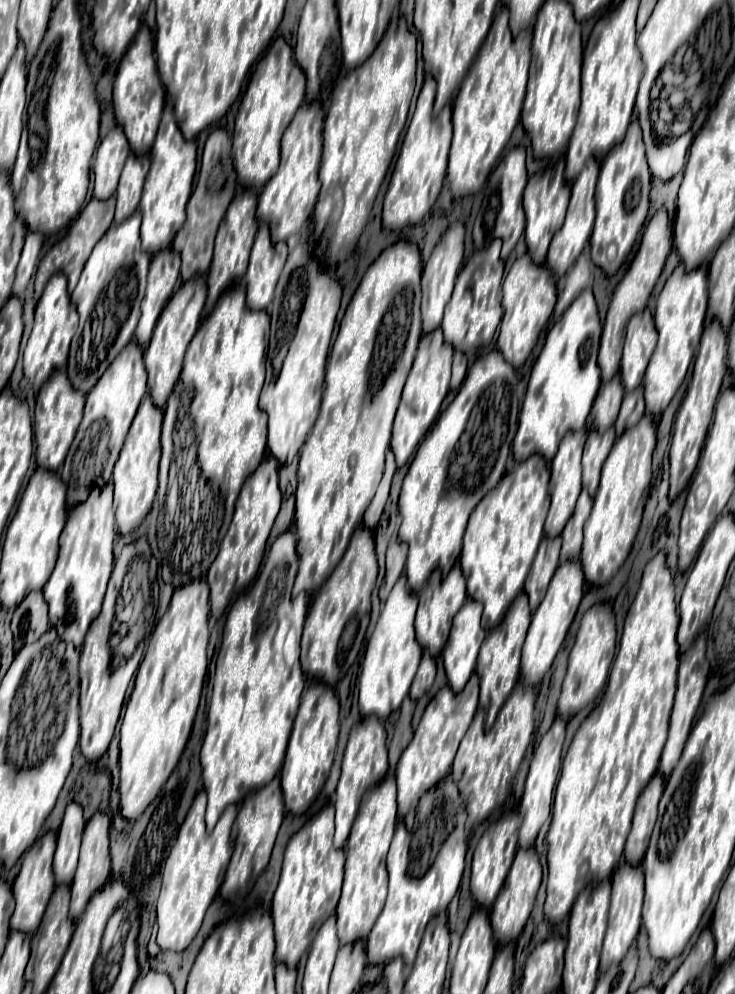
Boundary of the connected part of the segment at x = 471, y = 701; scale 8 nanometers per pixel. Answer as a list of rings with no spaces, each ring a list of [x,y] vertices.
[[[473,673],[471,681],[467,681],[463,693],[453,693],[451,687],[443,687],[427,705],[423,711],[423,717],[415,729],[415,735],[407,749],[403,751],[395,777],[397,777],[397,805],[399,805],[399,819],[405,819],[407,825],[413,823],[415,805],[419,797],[437,785],[439,779],[443,779],[453,765],[453,757],[457,753],[459,741],[463,739],[475,711],[477,711],[477,699],[479,699],[479,675]]]

